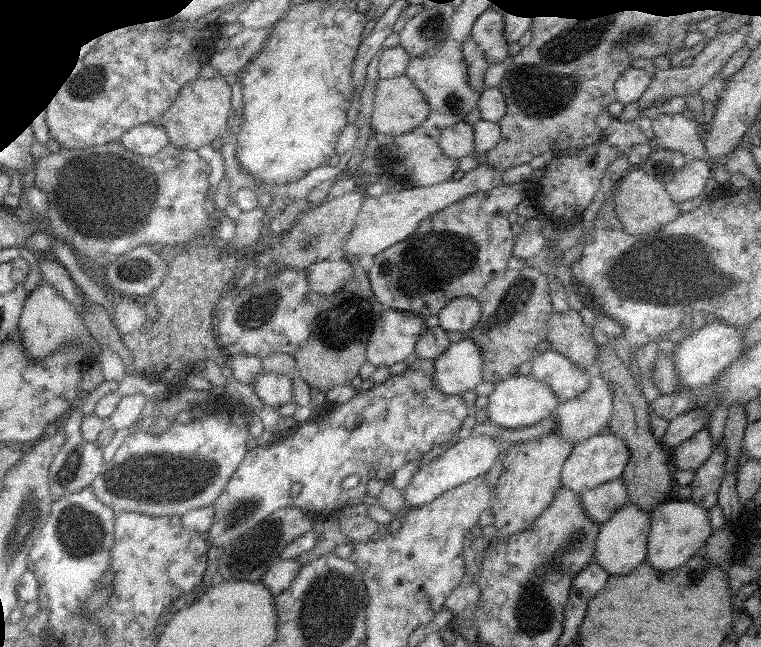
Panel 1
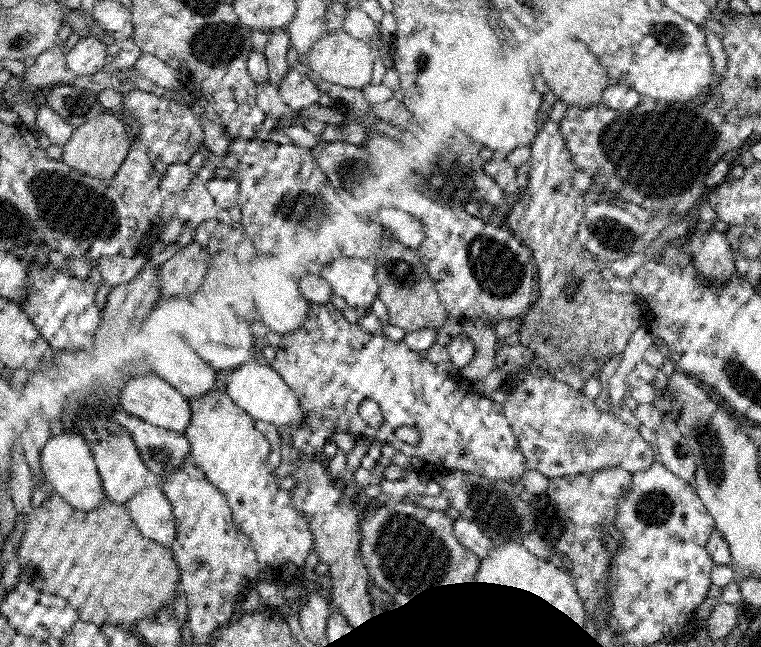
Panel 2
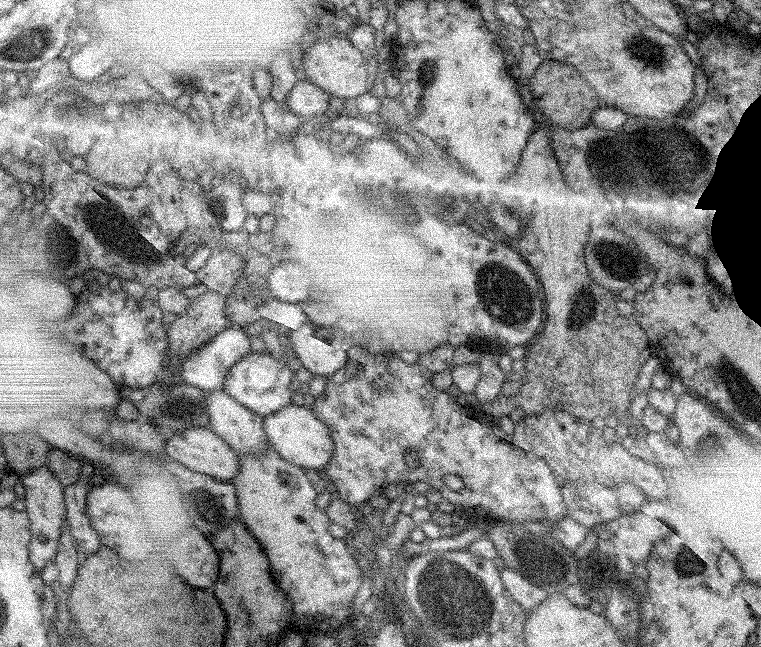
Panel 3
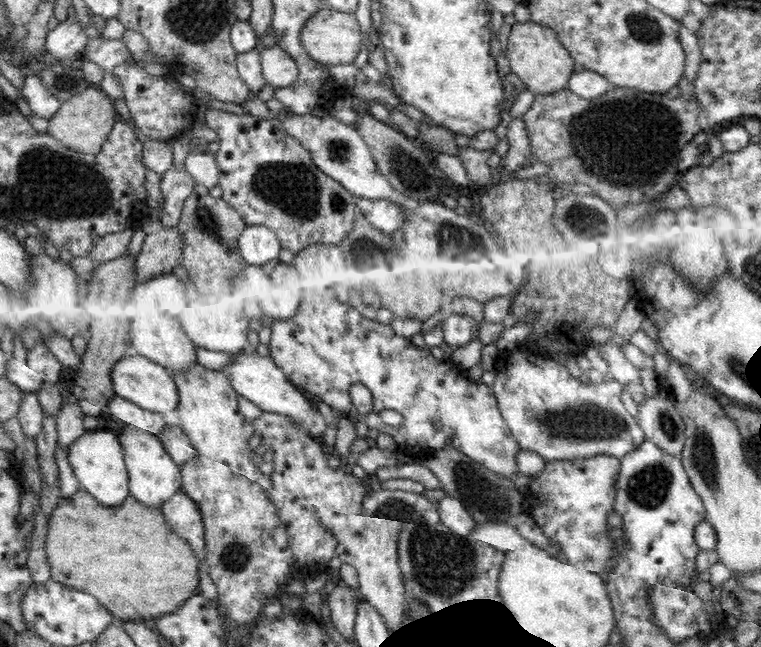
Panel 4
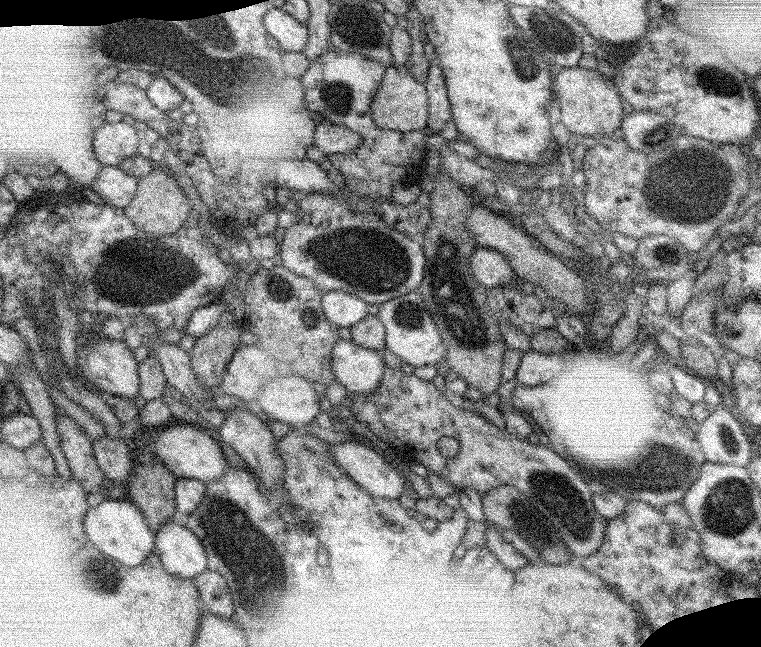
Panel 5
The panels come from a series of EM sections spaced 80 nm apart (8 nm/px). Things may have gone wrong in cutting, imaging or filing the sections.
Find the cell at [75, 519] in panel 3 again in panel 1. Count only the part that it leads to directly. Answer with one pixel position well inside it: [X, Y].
[704, 485]

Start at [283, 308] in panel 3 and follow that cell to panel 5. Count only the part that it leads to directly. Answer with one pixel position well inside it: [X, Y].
[359, 371]

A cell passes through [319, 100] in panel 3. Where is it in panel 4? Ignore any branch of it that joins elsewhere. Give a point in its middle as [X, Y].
[278, 69]

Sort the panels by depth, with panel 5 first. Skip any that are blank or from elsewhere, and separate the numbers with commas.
5, 1, 4, 2, 3

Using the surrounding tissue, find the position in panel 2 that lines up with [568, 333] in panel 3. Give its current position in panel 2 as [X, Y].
[559, 309]

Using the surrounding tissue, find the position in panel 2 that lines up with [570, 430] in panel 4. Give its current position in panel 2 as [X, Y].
[580, 446]

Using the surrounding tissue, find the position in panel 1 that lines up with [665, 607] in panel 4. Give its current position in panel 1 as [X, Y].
[101, 645]

